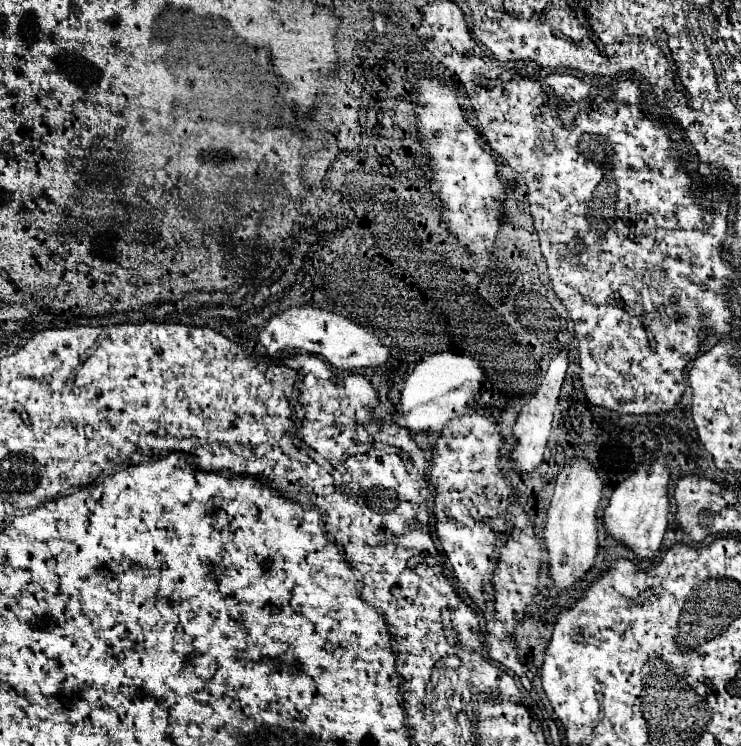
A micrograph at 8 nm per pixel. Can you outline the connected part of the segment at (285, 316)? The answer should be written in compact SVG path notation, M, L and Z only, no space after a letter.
M288 308L280 316L270 318L270 322L260 332L260 344L268 354L276 354L282 350L298 350L314 356L322 356L326 362L340 370L356 370L384 364L390 356L390 350L378 342L370 328L354 324L352 320L326 312L322 308Z

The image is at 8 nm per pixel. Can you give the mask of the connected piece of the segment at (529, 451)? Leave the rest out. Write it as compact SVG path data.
M566 352L556 354L552 358L552 384L550 384L550 380L542 382L538 386L538 390L534 392L534 396L520 408L520 414L516 418L516 426L512 430L512 434L516 438L516 446L510 452L510 460L514 462L514 470L520 472L520 474L532 472L542 462L542 454L544 454L546 440L548 440L548 434L550 434L550 424L552 424L552 416L554 416L554 410L556 410L556 404L558 404L558 394L560 394L560 388L562 388L562 382L564 382L566 368L568 368L568 354Z

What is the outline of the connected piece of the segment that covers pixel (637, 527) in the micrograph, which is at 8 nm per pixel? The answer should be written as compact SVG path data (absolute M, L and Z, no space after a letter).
M658 456L652 466L642 464L630 478L614 488L610 502L604 508L604 528L610 538L630 548L638 560L652 562L662 546L662 538L668 526L668 512L668 468L664 464L664 458Z

